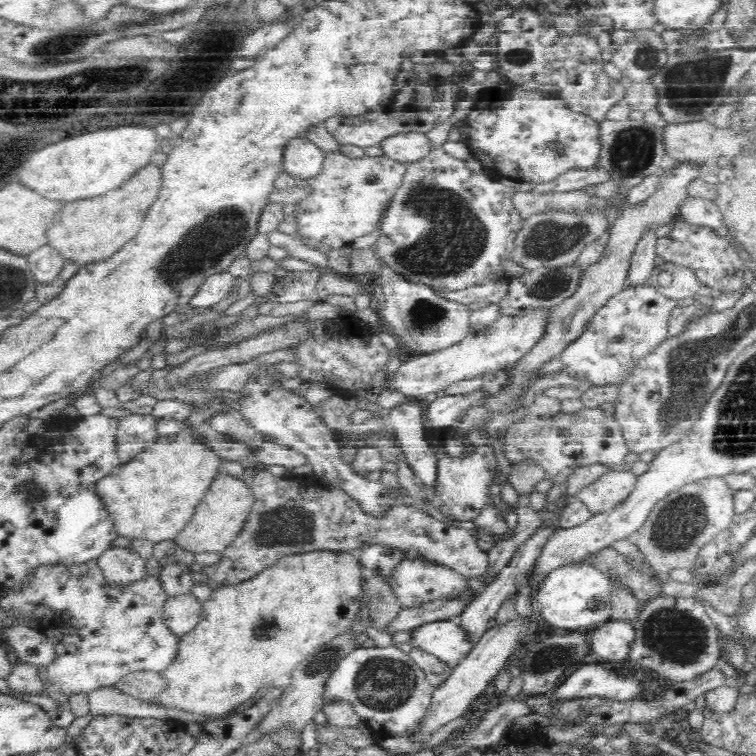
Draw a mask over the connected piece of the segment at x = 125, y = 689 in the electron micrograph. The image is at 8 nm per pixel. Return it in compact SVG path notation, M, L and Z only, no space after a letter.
M134 671L123 676L113 687L122 694L150 700L161 693L166 682L156 671Z

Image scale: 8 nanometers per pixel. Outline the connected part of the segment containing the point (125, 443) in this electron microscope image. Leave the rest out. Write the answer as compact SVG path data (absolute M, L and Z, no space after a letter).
M131 414L119 420L119 428L116 434L116 450L121 464L131 462L143 450L160 440L157 426L158 422L150 414Z

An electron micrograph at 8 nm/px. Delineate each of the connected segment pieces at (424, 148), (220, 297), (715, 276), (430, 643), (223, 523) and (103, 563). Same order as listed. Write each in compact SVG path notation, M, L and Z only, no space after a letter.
M410 132L386 138L380 146L386 157L407 165L426 158L434 142L424 133Z
M229 271L209 276L189 300L189 305L193 308L208 308L214 304L226 304L233 290L234 278Z
M676 221L667 238L659 239L656 252L665 264L694 271L699 283L710 288L714 295L743 289L744 272L747 270L744 263L734 247L710 228L690 228Z
M449 619L439 620L436 622L429 622L419 626L412 632L412 641L410 642L413 646L418 646L438 658L447 662L453 668L460 664L464 658L468 657L477 646L477 641L472 639L470 631L464 627L464 624L454 624Z
M224 474L226 478L220 476L220 480L216 480L216 484L212 486L212 492L206 496L204 504L200 504L196 516L190 520L190 524L181 530L173 539L180 550L188 552L188 554L222 554L224 550L228 550L236 538L240 537L246 520L251 516L255 504L255 497L251 490L243 482L243 477L236 478L228 474Z
M111 546L98 558L99 569L112 583L128 584L146 574L145 560L131 547Z

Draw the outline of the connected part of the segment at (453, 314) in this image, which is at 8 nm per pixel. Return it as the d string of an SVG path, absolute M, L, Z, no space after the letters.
M379 260L379 279L382 283L386 303L380 317L397 338L401 346L421 354L434 353L462 342L468 335L471 308L442 300L435 291L424 285L406 280L388 264Z

